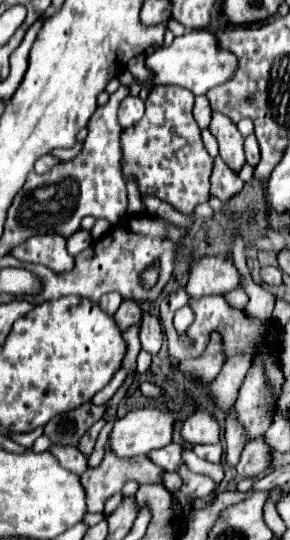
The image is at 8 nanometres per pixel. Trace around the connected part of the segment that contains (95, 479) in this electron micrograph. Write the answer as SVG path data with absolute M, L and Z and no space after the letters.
M108 451L98 469L86 469L80 475L80 485L84 485L86 491L88 513L102 513L104 501L118 493L126 481L136 479L138 483L160 483L160 473L162 469L148 457L118 459Z

